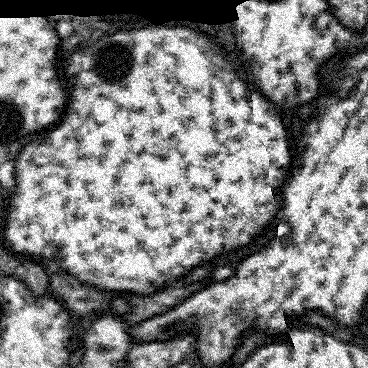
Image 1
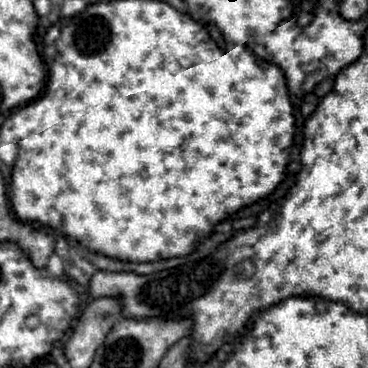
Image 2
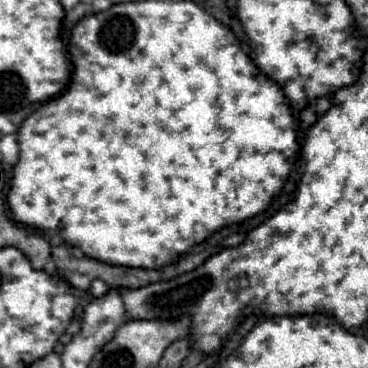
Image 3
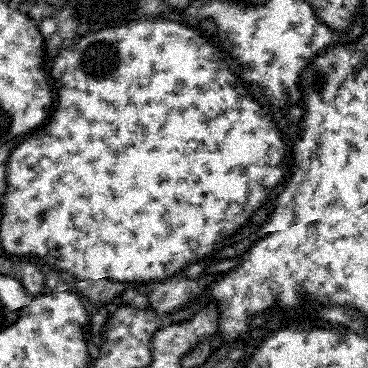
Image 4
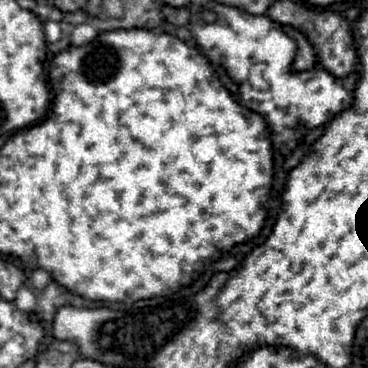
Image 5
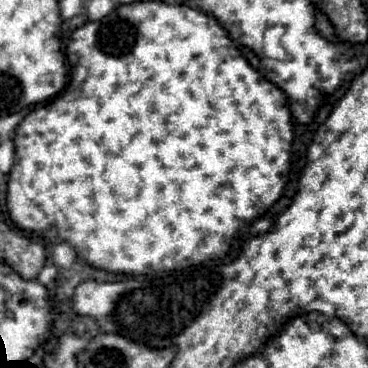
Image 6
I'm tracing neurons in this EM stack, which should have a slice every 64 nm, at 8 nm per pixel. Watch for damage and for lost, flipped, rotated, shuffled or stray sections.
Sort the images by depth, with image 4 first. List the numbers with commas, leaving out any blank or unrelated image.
4, 1, 3, 2, 5, 6

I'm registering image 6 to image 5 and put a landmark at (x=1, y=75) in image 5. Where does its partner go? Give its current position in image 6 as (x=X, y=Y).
(x=18, y=50)

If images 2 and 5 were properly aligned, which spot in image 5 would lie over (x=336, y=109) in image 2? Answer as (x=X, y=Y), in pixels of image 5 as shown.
(x=317, y=162)

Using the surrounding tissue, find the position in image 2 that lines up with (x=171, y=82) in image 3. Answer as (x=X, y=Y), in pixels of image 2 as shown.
(x=148, y=80)

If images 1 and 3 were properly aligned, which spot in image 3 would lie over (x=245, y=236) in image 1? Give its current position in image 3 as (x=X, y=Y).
(x=248, y=207)

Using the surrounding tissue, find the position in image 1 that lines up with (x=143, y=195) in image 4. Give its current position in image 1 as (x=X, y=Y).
(x=151, y=199)

